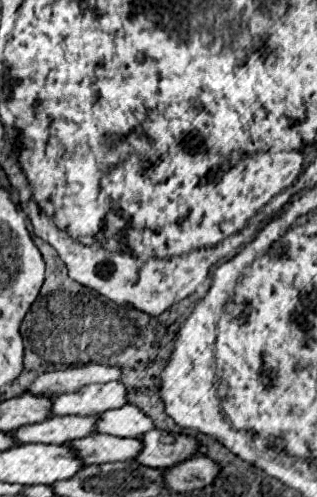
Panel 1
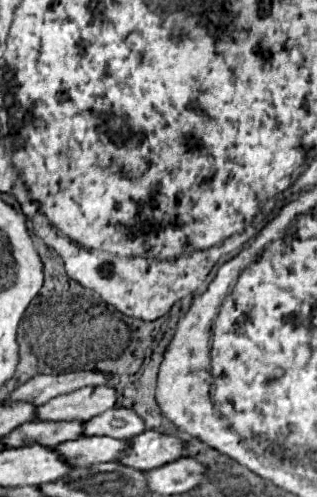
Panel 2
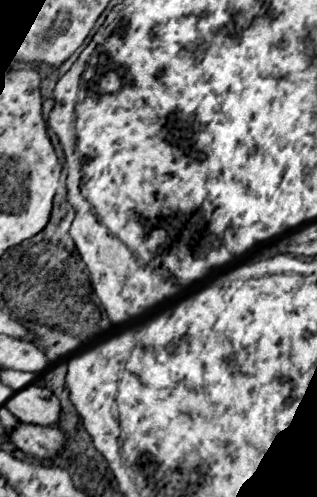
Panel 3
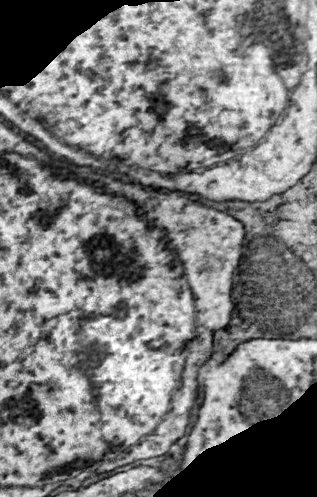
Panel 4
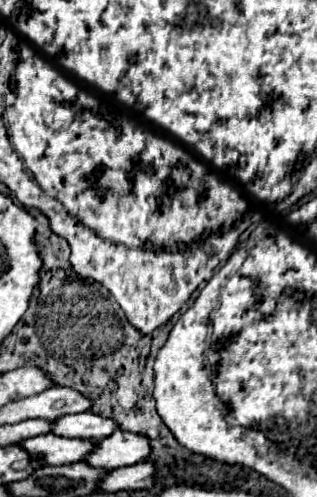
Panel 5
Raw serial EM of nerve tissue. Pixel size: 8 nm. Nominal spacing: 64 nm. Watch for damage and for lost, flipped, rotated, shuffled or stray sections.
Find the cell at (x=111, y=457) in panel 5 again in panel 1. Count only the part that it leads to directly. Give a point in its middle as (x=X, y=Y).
(x=162, y=449)

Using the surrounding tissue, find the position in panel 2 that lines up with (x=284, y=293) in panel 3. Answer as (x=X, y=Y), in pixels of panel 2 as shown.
(x=308, y=233)

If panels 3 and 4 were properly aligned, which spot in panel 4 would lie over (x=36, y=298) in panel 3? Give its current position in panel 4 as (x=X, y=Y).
(x=289, y=284)

